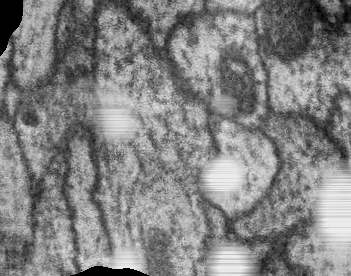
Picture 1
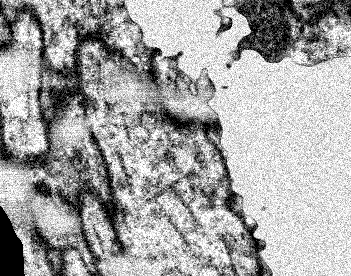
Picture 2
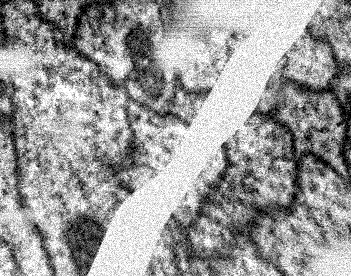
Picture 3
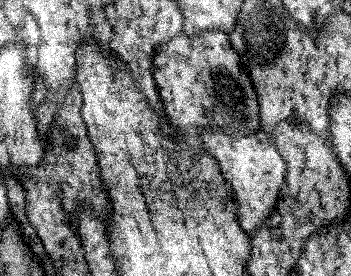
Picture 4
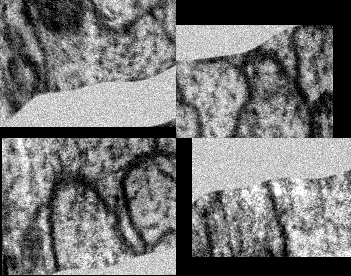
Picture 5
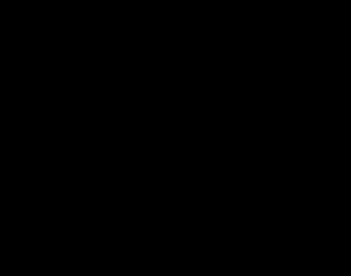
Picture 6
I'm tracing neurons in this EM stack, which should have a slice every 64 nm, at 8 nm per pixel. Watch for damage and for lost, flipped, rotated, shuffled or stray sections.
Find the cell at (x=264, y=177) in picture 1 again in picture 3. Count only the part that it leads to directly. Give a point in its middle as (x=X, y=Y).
(x=165, y=149)

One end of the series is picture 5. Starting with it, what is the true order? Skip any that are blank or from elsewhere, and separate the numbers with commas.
5, 4, 2, 1, 3

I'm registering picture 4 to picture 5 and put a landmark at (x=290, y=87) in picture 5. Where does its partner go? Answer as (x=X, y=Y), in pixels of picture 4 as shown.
(x=331, y=169)

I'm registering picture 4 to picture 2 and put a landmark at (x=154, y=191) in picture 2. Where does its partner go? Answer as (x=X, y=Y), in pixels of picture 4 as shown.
(x=147, y=184)

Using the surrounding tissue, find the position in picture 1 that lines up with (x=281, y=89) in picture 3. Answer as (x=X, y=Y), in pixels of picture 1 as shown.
(x=335, y=92)

